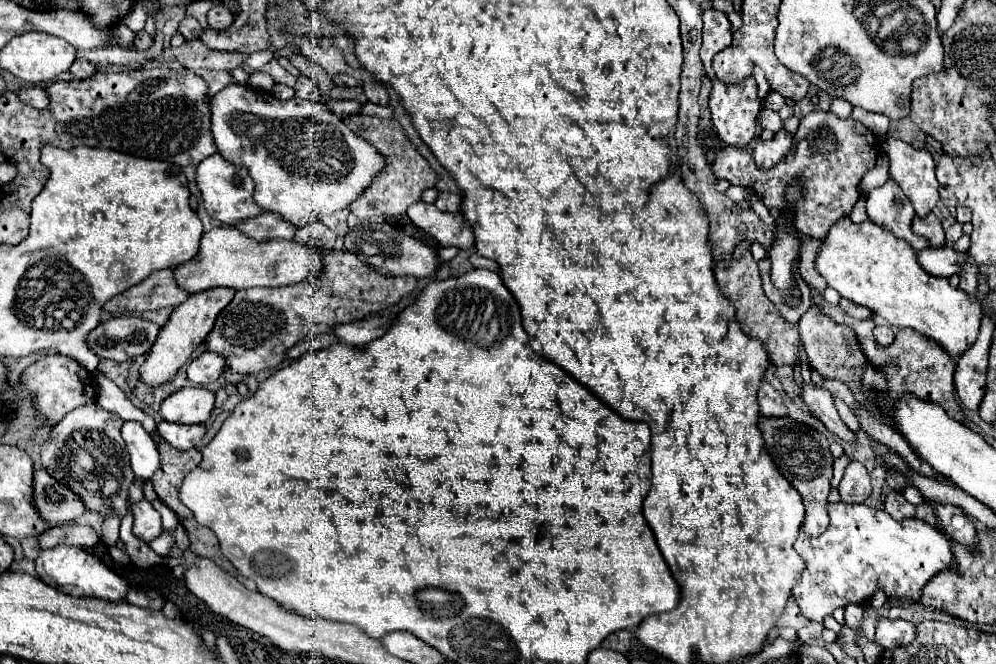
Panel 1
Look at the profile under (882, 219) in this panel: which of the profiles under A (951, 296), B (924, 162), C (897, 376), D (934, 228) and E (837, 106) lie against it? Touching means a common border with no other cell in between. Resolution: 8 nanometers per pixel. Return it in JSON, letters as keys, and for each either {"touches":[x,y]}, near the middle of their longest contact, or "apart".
{"A":{"touches":[893,234]},"B":{"touches":[903,193]},"C":"apart","D":{"touches":[919,234]},"E":"apart"}

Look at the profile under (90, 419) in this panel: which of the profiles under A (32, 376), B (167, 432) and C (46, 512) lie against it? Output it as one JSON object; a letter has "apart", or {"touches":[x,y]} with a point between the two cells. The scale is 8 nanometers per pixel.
{"A":{"touches":[73,409]},"B":"apart","C":{"touches":[66,486]}}

